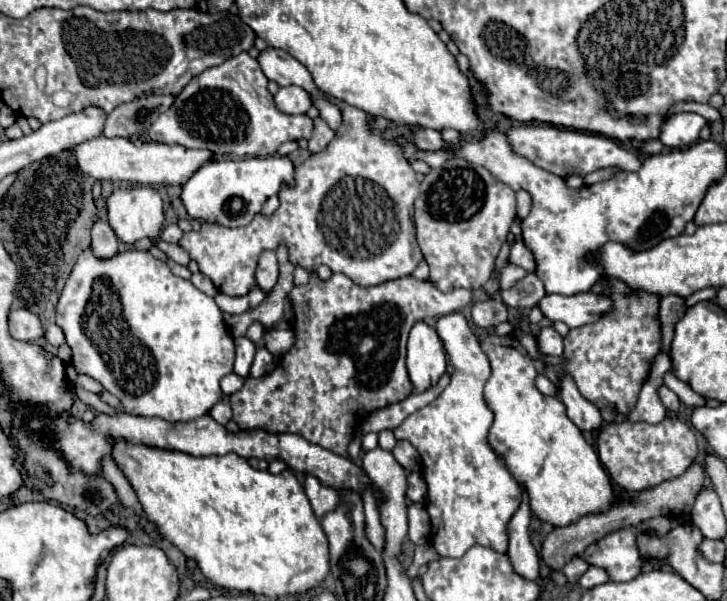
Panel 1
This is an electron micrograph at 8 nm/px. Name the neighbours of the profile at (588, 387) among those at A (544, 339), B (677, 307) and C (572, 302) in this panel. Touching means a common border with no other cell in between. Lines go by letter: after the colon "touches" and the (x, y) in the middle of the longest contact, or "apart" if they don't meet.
A: touches (563, 346)
B: touches (660, 323)
C: touches (600, 316)

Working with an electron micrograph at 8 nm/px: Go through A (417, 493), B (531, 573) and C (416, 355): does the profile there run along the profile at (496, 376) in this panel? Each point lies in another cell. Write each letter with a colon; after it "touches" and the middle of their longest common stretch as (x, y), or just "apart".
A: apart
B: touches (528, 502)
C: apart

